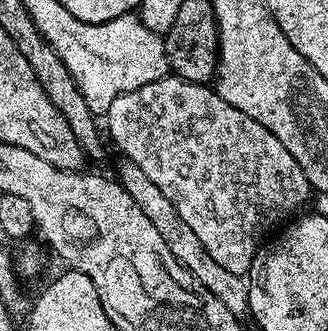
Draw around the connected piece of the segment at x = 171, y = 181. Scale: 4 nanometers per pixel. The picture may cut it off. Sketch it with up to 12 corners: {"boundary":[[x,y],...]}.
{"boundary":[[167,75],[109,136],[244,277],[311,195],[283,142]]}

